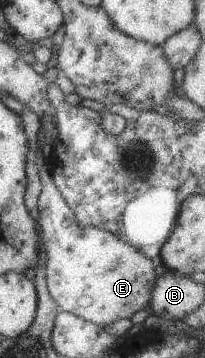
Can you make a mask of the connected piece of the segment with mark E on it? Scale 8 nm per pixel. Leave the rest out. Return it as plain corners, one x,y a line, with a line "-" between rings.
45,161
37,168
42,186
38,224
46,249
46,284
52,300
62,311
103,328
148,309
157,263
109,232
96,227
80,228
52,180
49,164

